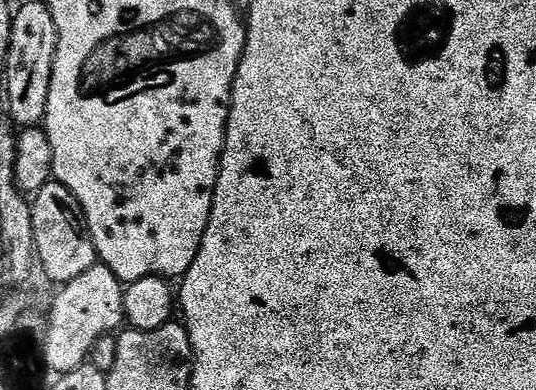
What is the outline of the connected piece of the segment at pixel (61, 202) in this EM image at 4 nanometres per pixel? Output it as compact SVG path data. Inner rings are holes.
M50 180L34 195L32 203L37 260L51 281L56 284L70 282L98 263L97 249L86 228L85 214L69 188L62 182Z

